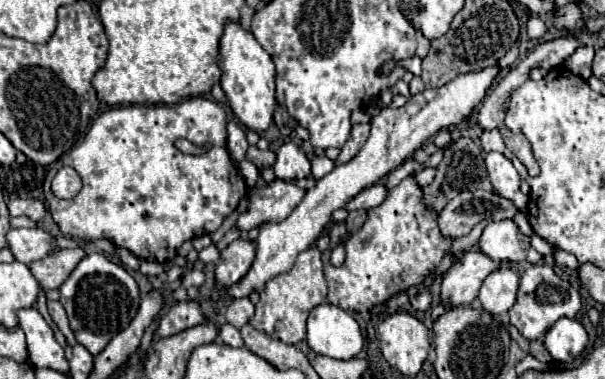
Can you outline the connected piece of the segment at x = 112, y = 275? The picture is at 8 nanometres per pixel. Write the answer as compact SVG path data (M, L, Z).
M92 252L80 260L68 280L60 286L60 302L68 314L74 338L96 356L118 332L122 332L132 322L140 306L140 294L136 280L120 264L112 262L100 252Z

